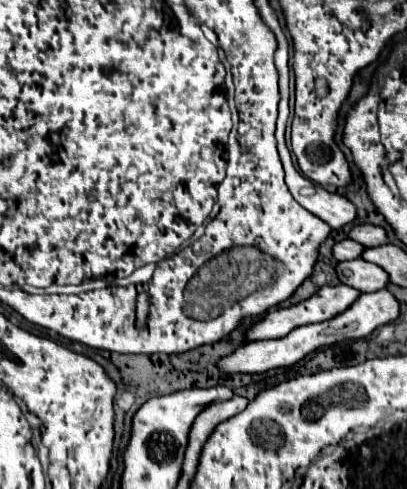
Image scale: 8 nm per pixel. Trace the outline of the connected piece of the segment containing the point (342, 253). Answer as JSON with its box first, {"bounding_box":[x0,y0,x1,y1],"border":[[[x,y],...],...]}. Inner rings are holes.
{"bounding_box":[332,239,364,261],"border":[[[344,239],[344,241],[340,241],[332,247],[332,255],[334,255],[336,261],[356,259],[356,257],[360,257],[362,251],[364,251],[364,247],[360,247],[360,243],[356,243],[352,239]]]}

